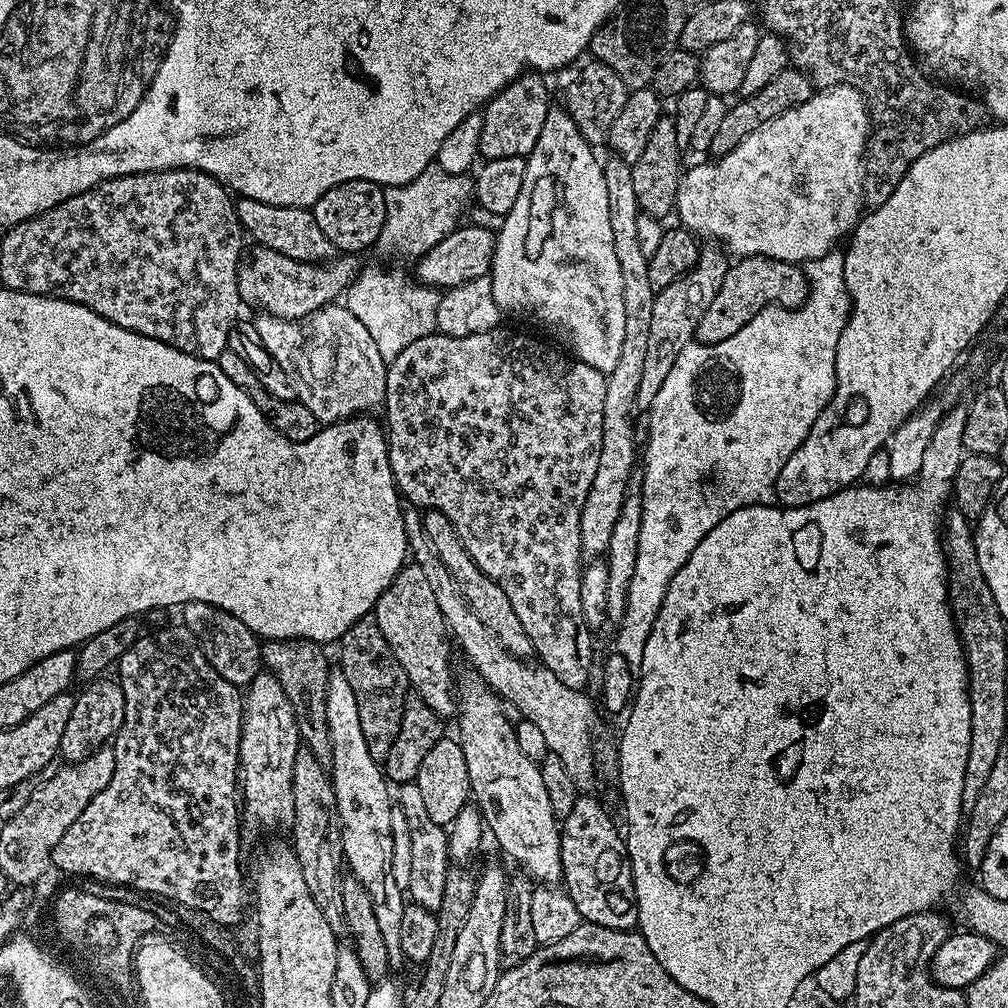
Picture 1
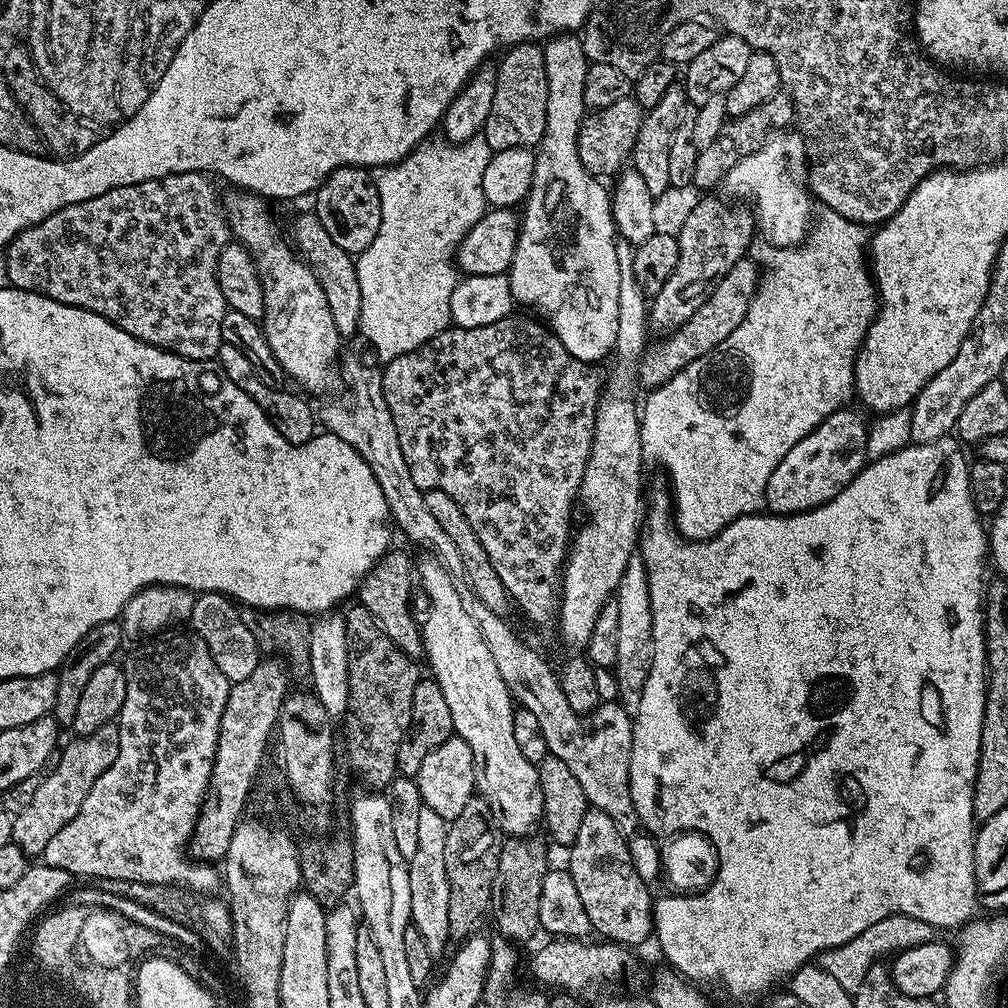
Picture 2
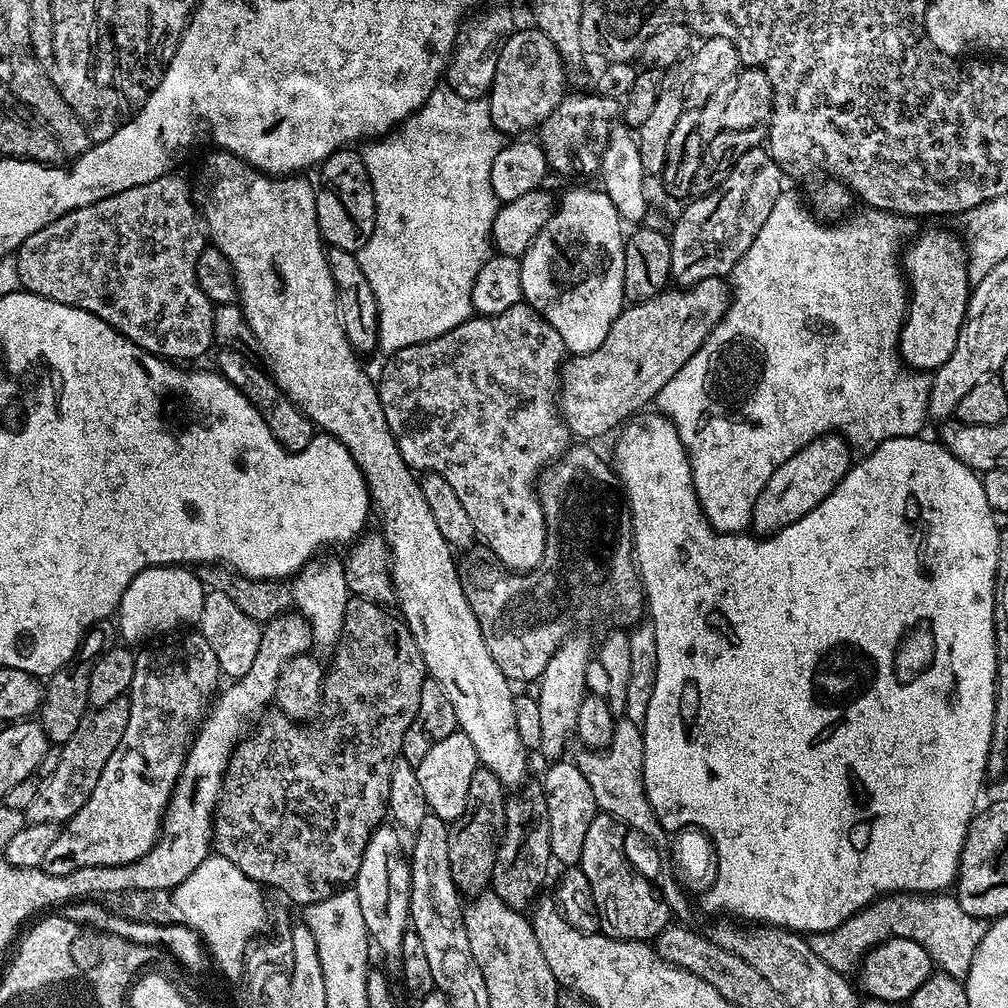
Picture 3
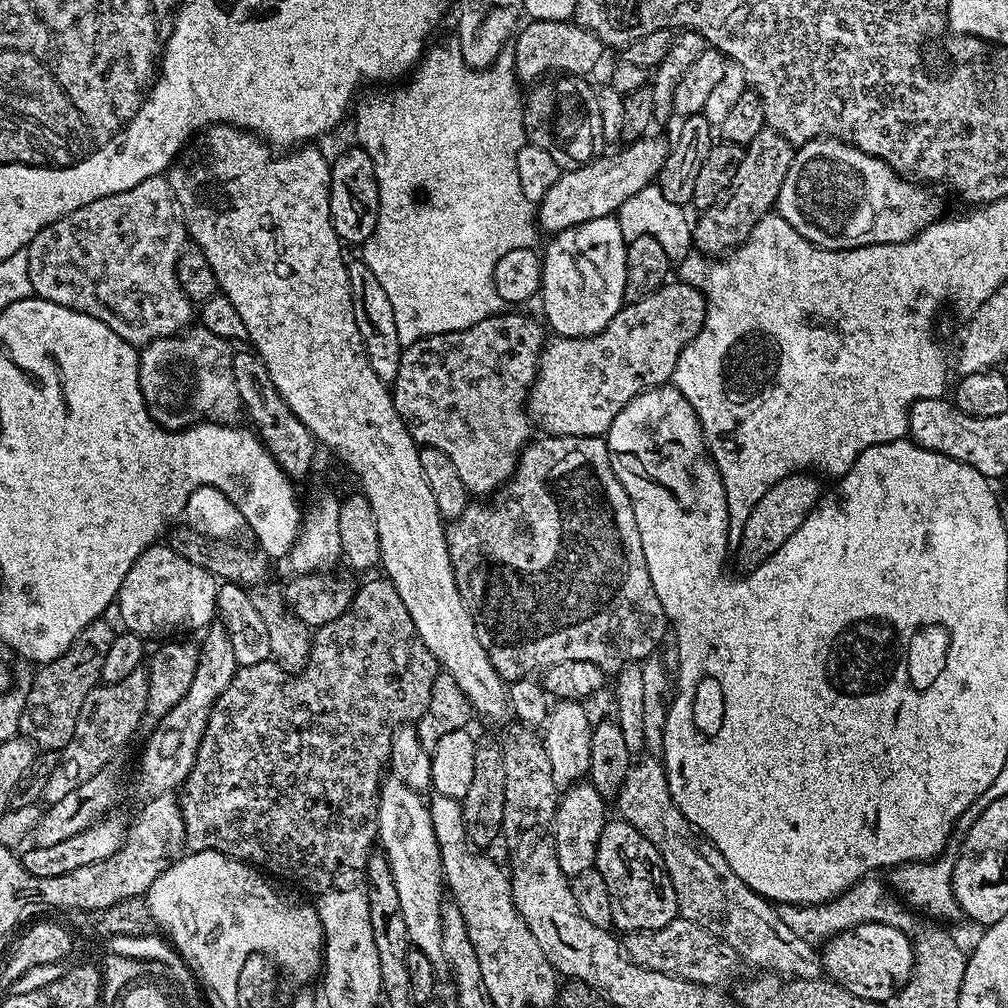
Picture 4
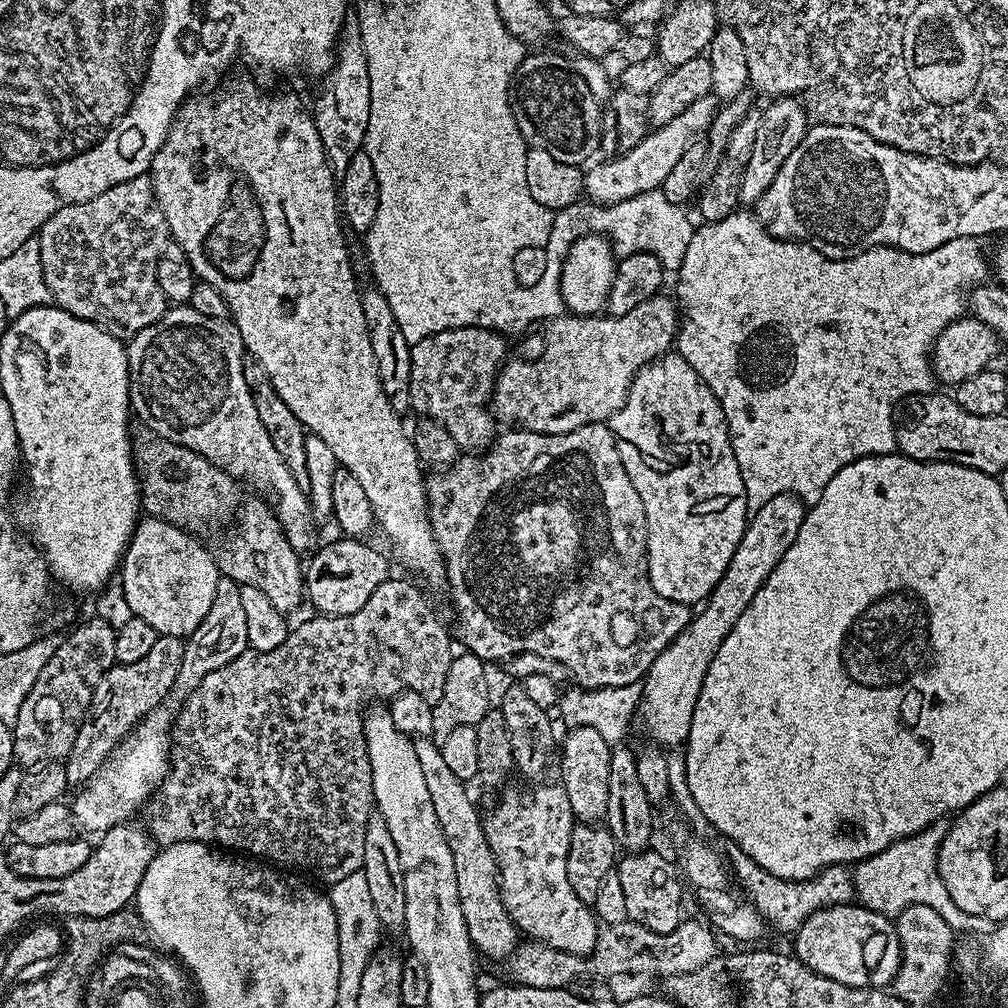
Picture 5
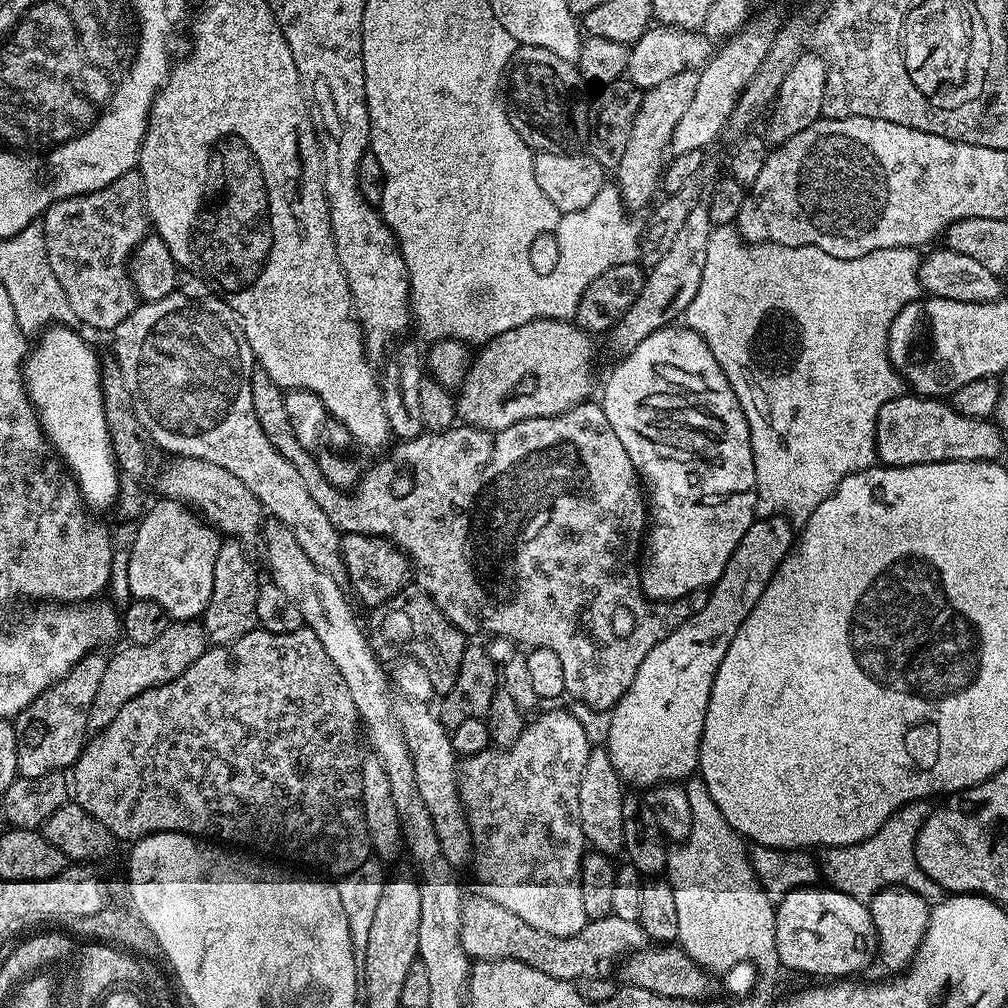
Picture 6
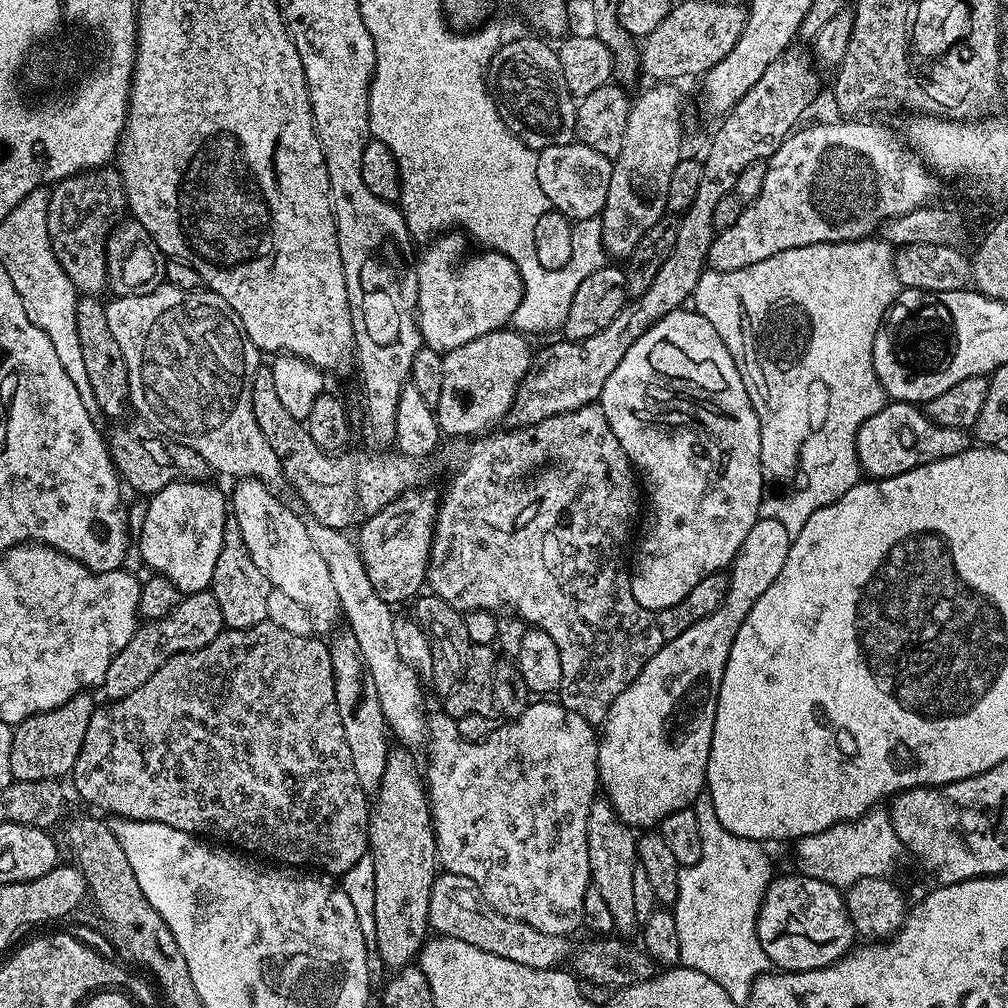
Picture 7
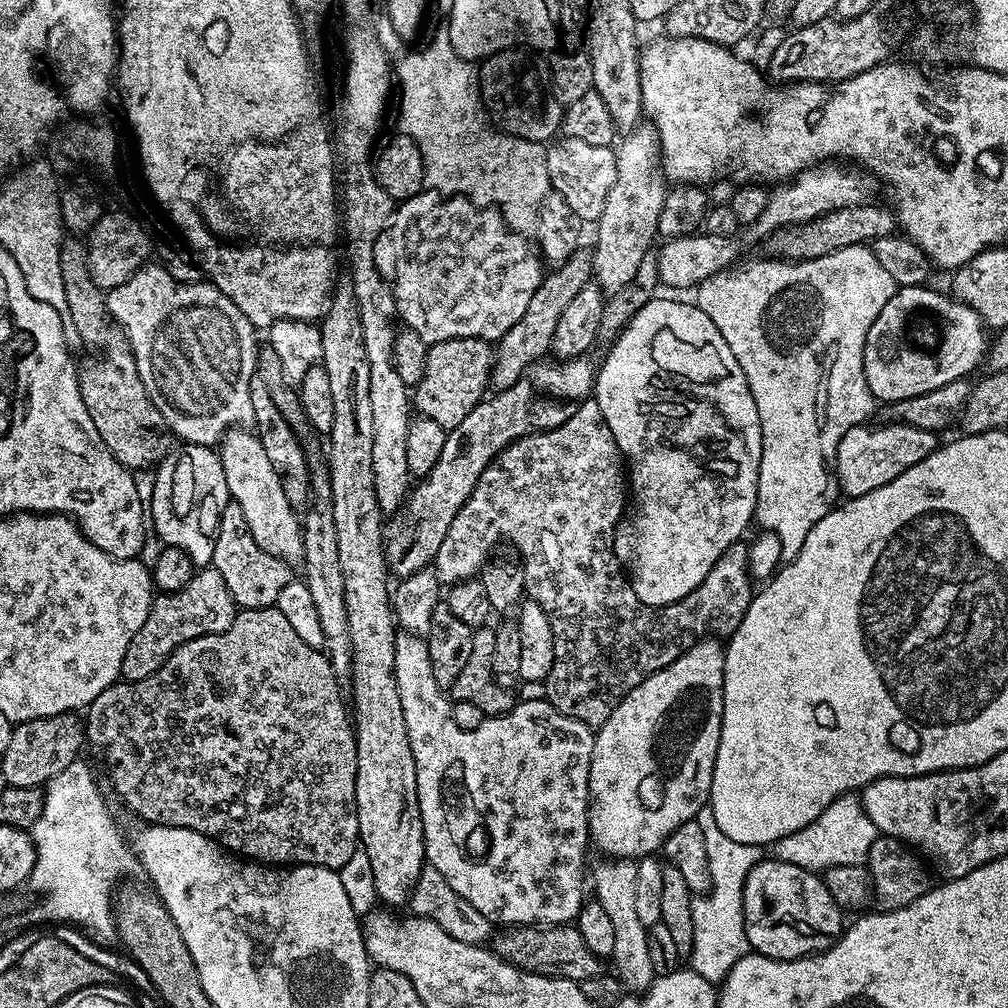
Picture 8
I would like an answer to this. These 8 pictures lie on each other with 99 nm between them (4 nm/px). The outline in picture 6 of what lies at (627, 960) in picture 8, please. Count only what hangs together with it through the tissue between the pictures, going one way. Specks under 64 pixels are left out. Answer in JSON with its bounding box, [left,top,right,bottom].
[578,747,626,858]

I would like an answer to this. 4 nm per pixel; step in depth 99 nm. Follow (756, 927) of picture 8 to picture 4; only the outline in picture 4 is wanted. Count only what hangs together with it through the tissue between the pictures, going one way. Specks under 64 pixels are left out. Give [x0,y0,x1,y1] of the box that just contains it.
[822,922,914,1001]

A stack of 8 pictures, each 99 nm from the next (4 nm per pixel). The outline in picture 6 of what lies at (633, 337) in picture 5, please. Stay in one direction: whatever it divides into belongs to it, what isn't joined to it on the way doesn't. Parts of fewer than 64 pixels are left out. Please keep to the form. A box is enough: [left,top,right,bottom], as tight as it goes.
[454,319,596,432]

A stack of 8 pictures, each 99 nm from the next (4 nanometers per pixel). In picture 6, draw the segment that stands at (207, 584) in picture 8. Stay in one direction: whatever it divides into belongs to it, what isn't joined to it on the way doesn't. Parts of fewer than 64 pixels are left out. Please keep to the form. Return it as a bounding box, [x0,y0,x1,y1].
[89,619,208,733]

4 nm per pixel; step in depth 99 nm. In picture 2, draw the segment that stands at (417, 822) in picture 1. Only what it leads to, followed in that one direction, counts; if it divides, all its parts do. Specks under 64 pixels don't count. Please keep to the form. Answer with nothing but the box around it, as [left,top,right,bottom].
[408,807,450,958]

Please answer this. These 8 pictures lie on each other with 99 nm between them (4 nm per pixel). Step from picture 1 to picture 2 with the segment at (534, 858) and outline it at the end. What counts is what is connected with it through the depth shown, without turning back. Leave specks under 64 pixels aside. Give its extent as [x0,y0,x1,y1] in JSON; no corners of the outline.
[418,558,544,838]

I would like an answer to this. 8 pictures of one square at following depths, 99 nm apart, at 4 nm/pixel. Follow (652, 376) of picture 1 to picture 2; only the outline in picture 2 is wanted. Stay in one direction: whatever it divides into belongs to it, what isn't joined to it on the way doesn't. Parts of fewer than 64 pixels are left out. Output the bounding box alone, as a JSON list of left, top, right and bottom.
[650,198,754,334]

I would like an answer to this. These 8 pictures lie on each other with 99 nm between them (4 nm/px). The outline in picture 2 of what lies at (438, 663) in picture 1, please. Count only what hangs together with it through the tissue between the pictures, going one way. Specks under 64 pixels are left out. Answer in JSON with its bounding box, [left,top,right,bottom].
[358,547,424,658]

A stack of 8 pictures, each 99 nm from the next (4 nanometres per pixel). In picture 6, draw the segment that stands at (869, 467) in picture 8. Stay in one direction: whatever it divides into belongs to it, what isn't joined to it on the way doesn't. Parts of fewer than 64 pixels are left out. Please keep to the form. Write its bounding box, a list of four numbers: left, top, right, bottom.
[876,394,1005,468]

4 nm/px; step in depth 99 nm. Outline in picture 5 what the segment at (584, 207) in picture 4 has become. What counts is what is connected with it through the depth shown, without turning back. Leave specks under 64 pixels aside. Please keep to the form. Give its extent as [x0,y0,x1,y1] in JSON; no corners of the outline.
[583,96,717,205]

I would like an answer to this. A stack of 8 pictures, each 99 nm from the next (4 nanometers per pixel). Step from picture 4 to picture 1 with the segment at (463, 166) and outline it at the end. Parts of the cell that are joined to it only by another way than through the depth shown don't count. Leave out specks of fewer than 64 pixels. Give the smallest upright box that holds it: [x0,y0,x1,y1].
[346,166,474,362]

